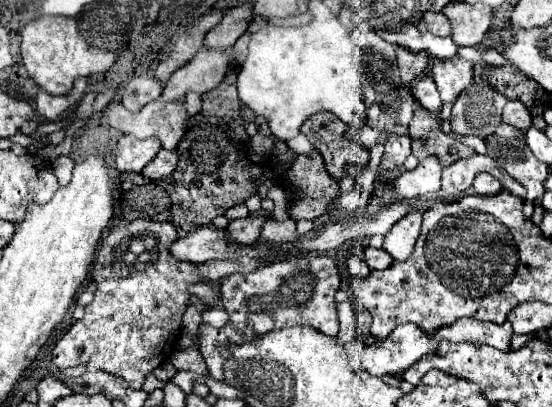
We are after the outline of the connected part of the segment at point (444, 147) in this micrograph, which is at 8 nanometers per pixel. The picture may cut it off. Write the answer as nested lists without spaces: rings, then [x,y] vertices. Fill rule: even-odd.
[[[418,108],[414,112],[414,118],[410,122],[410,136],[416,136],[414,140],[422,144],[424,152],[438,156],[444,166],[474,154],[470,146],[464,146],[462,142],[452,140],[448,134],[444,134],[440,114],[432,114],[426,108]]]

